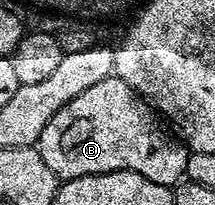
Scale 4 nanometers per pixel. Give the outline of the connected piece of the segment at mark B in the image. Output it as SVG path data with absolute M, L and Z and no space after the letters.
M115 73L106 81L98 81L98 85L90 85L86 93L78 93L74 101L62 105L62 109L50 117L46 129L42 129L38 150L42 161L50 165L60 181L133 171L142 173L142 177L158 185L171 188L185 178L184 170L190 154L187 146L165 126L148 100Z

